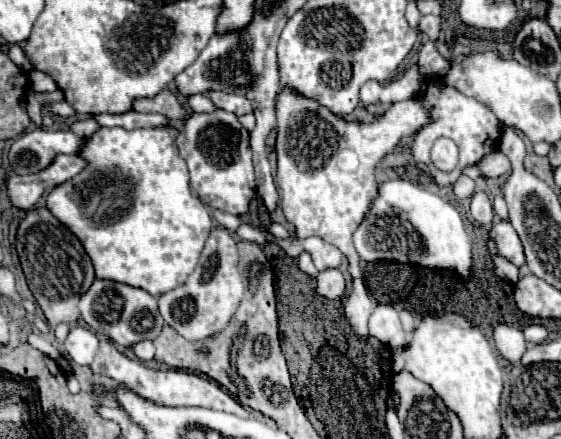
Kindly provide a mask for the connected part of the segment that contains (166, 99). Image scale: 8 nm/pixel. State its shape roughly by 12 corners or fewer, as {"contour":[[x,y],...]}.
{"contour":[[170,89],[136,99],[134,111],[186,119],[188,109]]}

